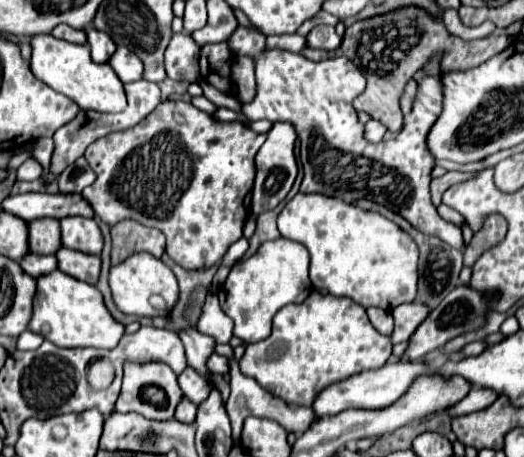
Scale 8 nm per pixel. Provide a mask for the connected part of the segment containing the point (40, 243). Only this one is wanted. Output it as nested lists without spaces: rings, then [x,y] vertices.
[[[39,219],[29,223],[31,253],[55,255],[61,249],[61,225],[57,219]]]

